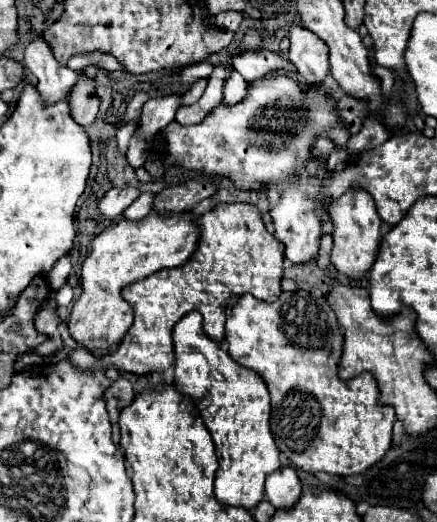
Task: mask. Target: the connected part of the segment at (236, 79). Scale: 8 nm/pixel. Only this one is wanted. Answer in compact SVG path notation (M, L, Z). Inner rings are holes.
M231 71L231 75L225 79L223 89L225 103L239 103L245 97L245 85L245 79L237 71Z

